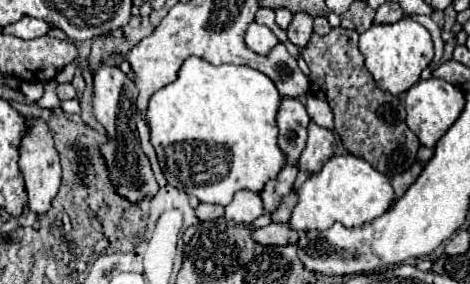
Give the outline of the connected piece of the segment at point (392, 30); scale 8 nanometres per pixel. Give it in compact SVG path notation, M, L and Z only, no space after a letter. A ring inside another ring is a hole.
M409 16L395 24L373 24L359 36L359 50L365 58L367 70L375 78L375 84L391 94L401 94L417 84L419 74L433 60L433 42L429 32Z

